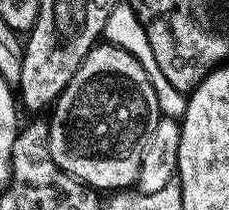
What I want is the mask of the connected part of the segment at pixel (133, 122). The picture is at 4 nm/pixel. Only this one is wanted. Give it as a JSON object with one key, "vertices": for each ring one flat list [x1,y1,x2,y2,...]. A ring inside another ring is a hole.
{"vertices":[[98,44,89,51,75,76,71,76,69,87,57,97,52,114,53,118,48,119,51,160,55,160,63,172,97,192,116,192,136,183,143,147,163,117,155,88,139,60,135,60,135,56,128,54,122,46,108,44]]}

